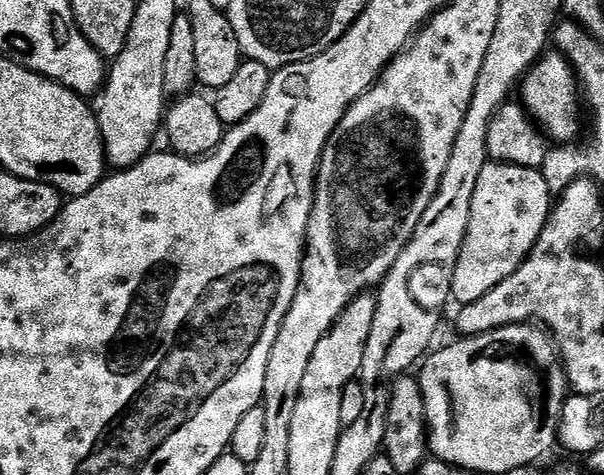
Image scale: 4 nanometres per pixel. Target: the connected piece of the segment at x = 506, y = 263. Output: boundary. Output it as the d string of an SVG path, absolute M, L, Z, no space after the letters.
M495 161L485 165L474 189L474 201L470 205L470 225L466 229L462 249L458 253L458 265L454 269L452 299L458 301L457 304L473 303L486 297L486 293L490 293L494 285L506 281L506 277L510 277L510 273L514 273L514 269L522 265L522 261L532 252L546 225L553 202L554 193L546 185L544 175L539 169Z

